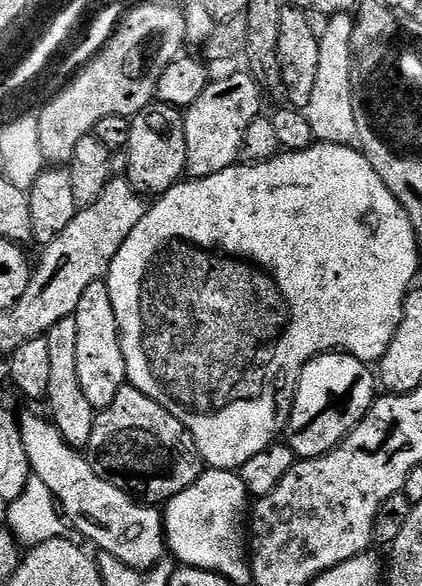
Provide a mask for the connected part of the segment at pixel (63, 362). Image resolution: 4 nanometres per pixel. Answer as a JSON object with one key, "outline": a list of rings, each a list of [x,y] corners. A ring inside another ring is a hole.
{"outline":[[[70,316],[57,322],[46,336],[51,361],[47,398],[51,400],[52,423],[63,439],[71,448],[83,450],[92,438],[92,426],[95,425],[96,413],[85,397],[79,382],[76,362],[77,332],[77,322],[74,316]]]}

